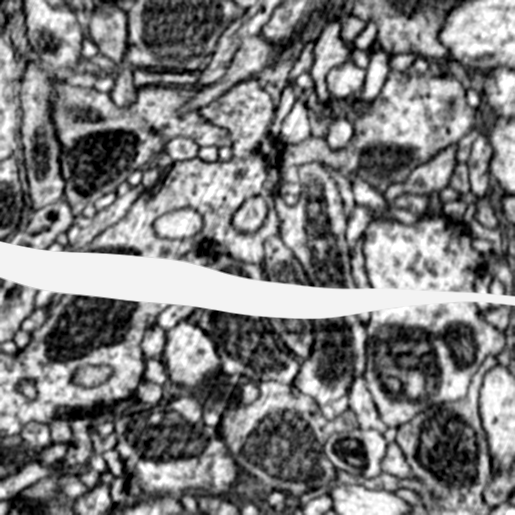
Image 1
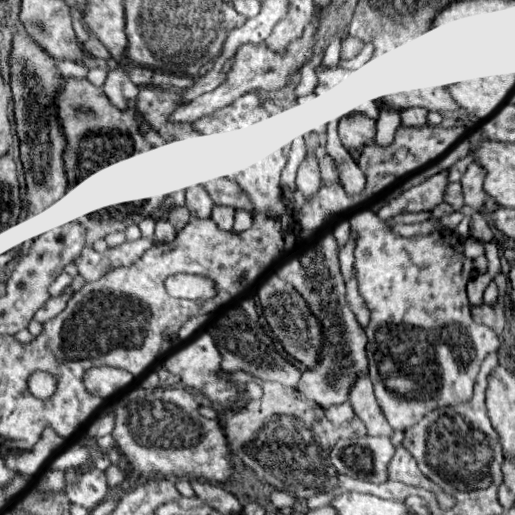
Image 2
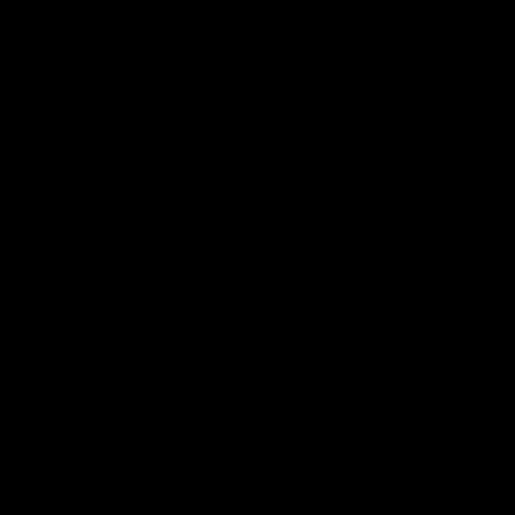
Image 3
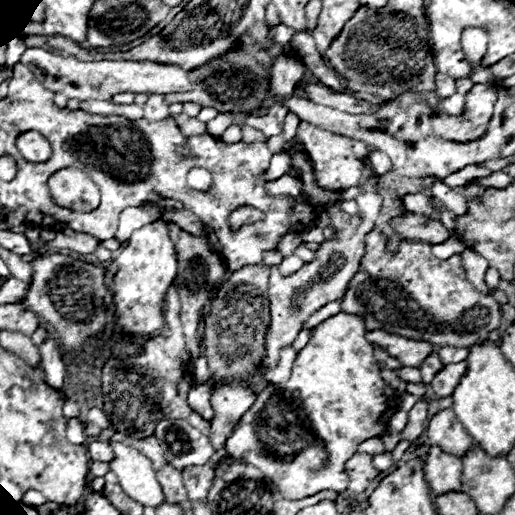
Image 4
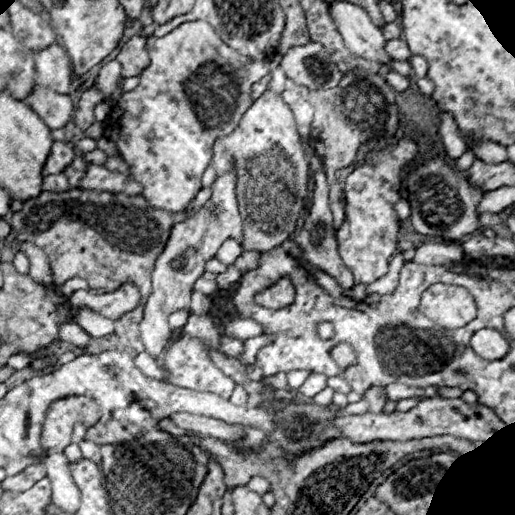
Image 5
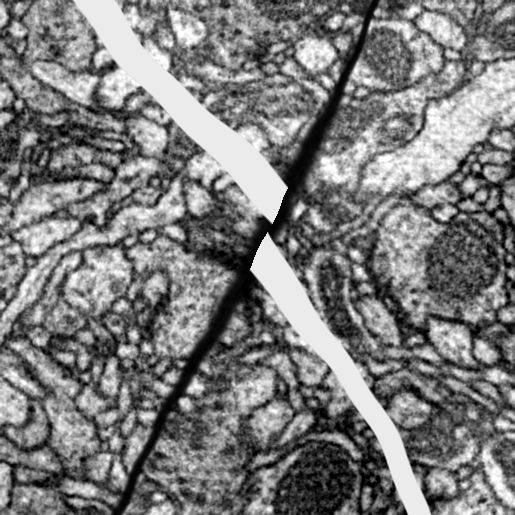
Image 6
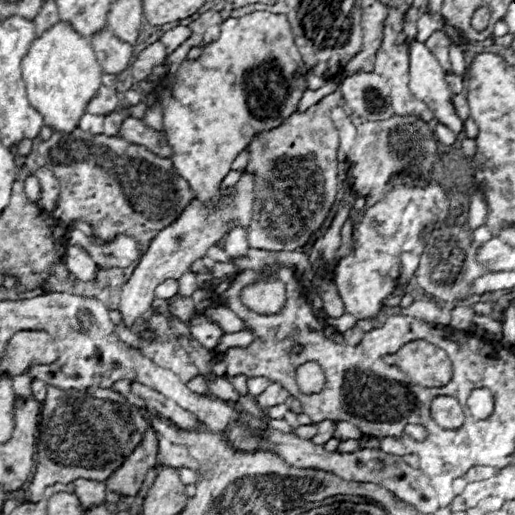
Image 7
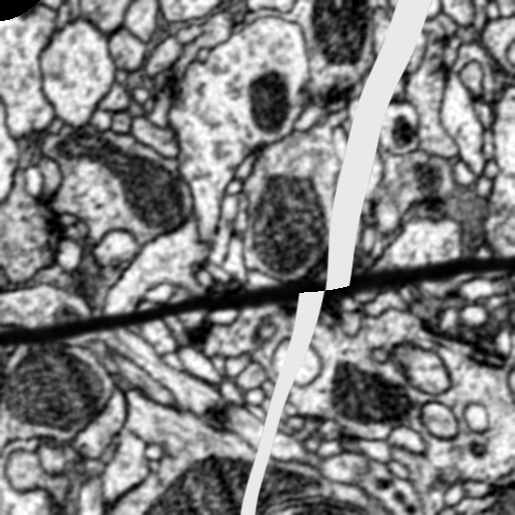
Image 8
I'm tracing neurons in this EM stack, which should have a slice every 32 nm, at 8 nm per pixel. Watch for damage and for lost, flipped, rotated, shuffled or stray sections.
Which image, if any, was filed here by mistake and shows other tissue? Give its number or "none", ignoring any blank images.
6

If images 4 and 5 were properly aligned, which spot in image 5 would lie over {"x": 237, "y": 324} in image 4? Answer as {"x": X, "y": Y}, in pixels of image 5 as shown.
{"x": 271, "y": 190}

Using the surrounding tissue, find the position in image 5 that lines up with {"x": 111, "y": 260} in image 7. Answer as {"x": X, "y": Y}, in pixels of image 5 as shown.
{"x": 120, "y": 307}

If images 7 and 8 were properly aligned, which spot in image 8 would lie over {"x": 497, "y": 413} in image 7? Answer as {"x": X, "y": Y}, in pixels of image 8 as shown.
{"x": 494, "y": 429}

